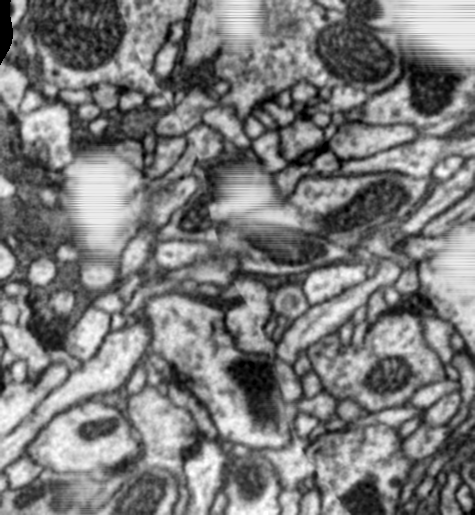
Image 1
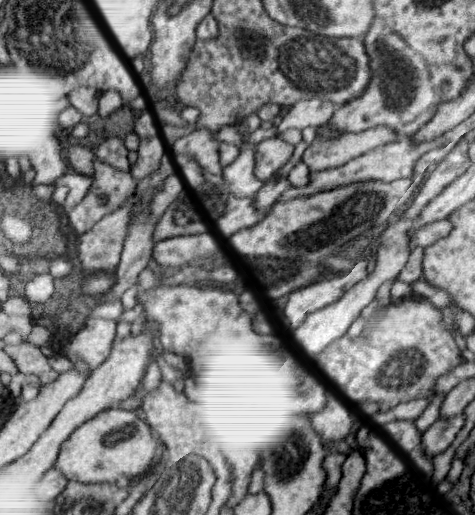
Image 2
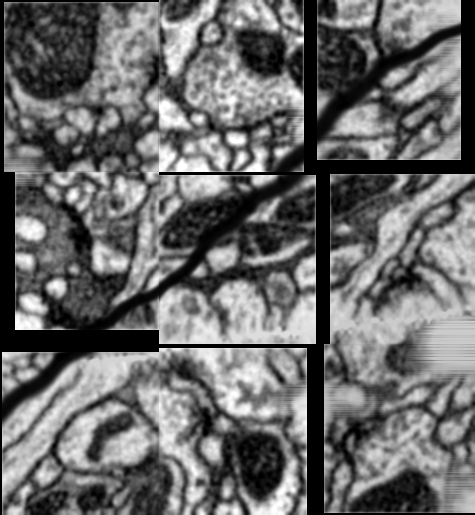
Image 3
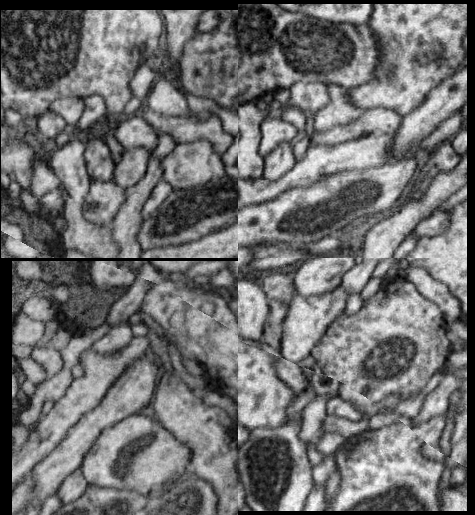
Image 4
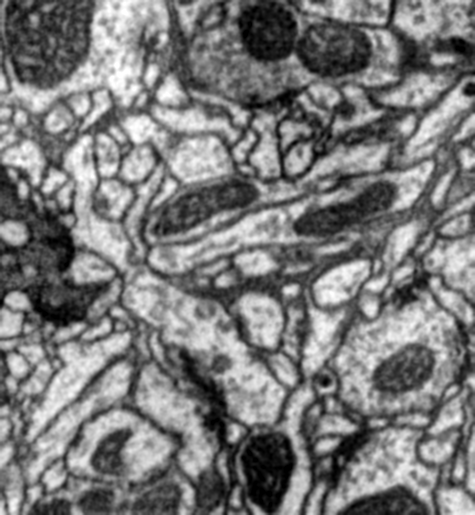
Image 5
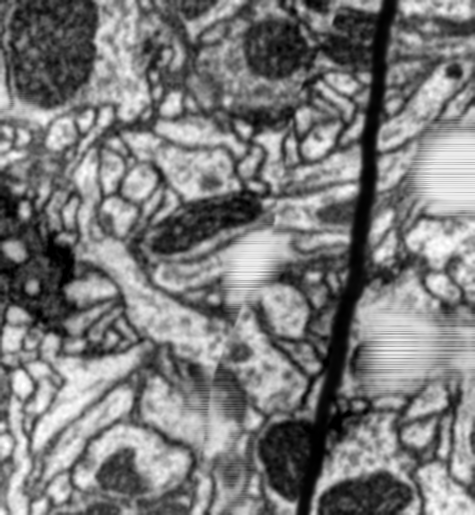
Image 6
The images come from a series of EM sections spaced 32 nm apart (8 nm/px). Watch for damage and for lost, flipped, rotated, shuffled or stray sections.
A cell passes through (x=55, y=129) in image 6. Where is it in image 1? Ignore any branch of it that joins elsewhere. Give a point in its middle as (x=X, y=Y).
(x=89, y=112)

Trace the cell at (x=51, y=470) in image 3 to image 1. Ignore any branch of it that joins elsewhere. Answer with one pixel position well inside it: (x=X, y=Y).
(x=24, y=472)

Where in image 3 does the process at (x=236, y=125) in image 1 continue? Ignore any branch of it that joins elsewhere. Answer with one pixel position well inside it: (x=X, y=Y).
(x=212, y=146)

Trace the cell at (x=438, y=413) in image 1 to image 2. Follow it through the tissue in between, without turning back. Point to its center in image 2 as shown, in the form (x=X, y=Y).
(x=467, y=391)

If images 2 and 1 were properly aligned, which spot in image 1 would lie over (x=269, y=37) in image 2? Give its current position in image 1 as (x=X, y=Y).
(x=310, y=20)

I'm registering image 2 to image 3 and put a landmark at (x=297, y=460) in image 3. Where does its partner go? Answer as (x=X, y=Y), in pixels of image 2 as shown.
(x=324, y=448)

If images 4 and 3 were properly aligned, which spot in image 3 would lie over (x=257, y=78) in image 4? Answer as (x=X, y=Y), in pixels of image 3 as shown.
(x=269, y=102)

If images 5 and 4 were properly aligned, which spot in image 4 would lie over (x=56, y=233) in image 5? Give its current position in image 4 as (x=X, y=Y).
(x=48, y=238)

